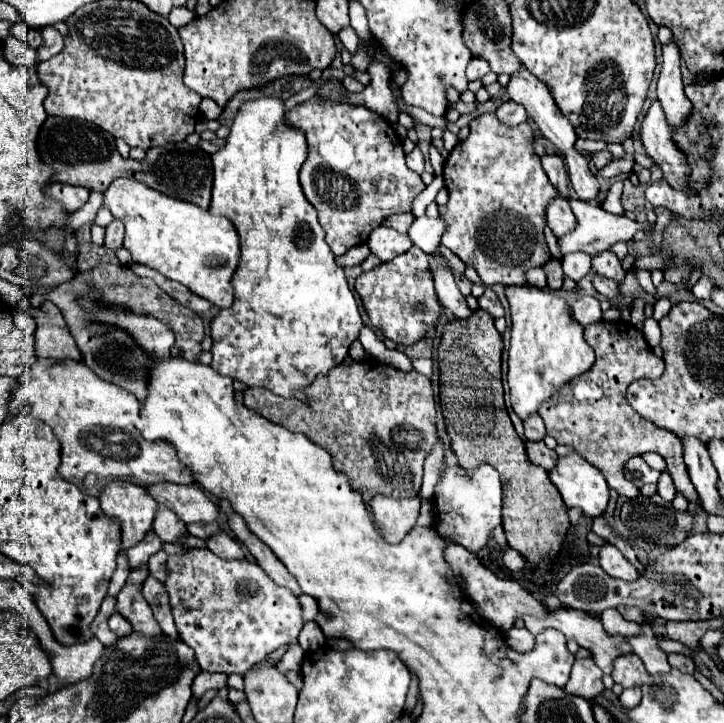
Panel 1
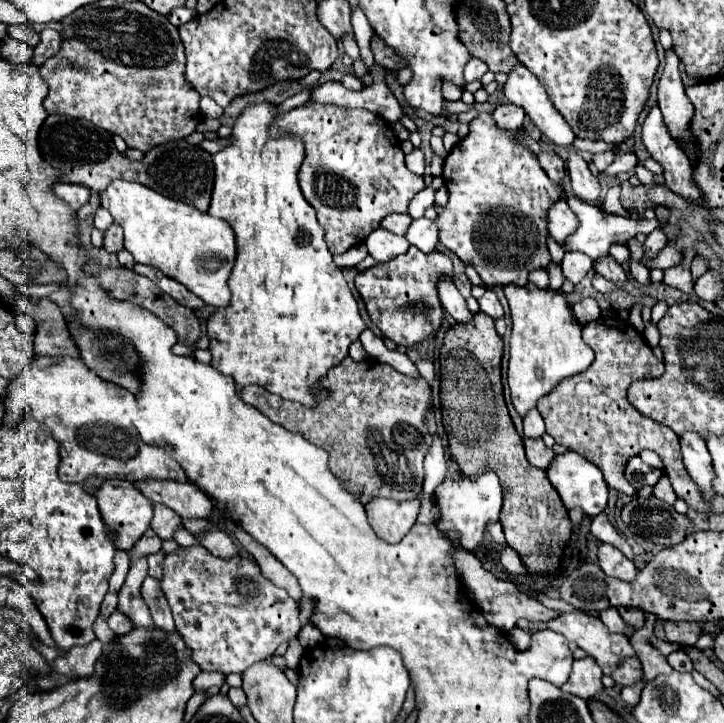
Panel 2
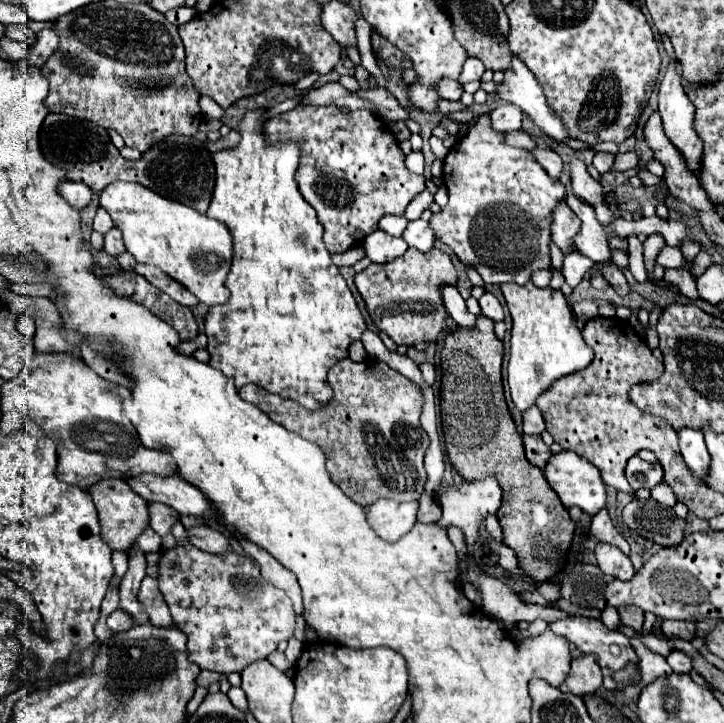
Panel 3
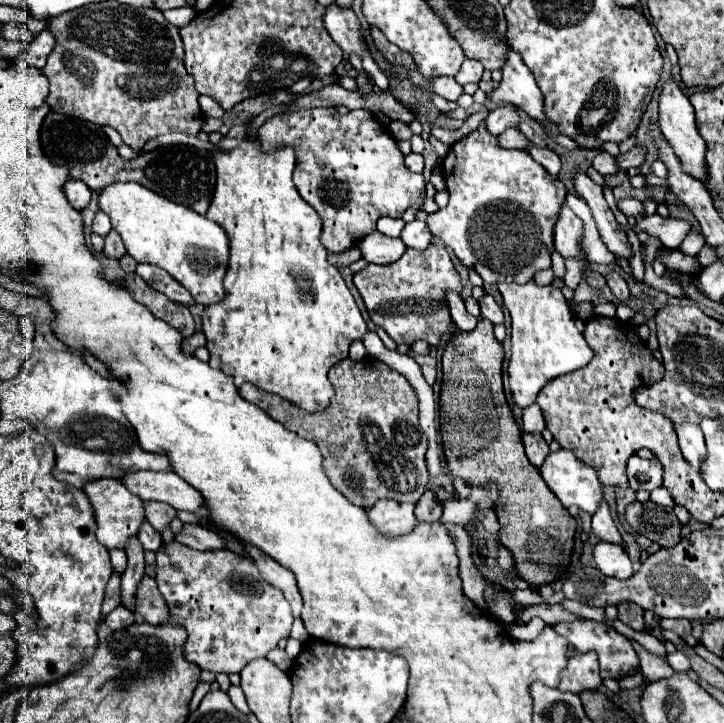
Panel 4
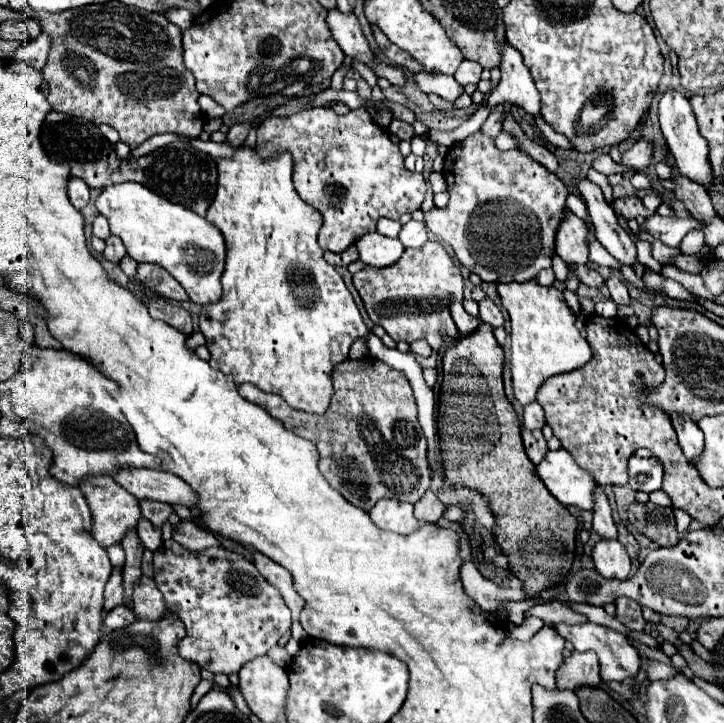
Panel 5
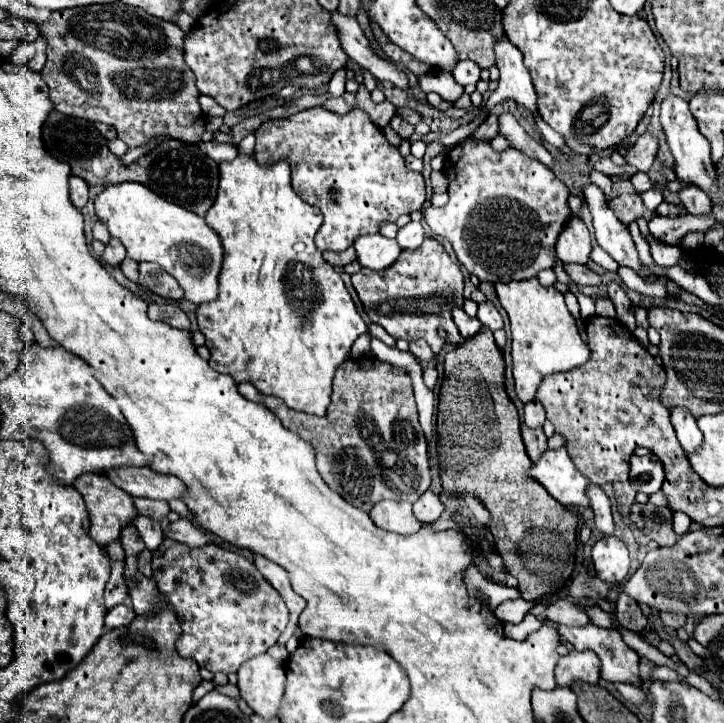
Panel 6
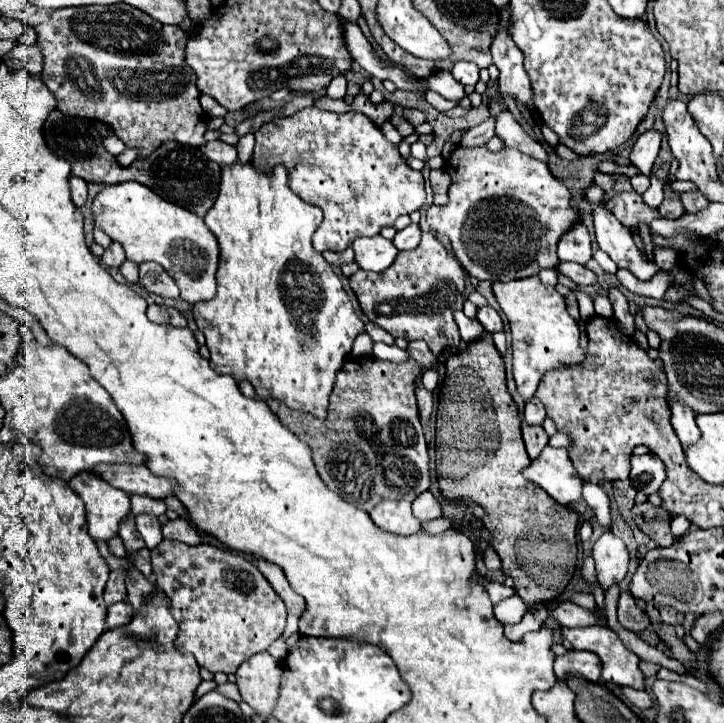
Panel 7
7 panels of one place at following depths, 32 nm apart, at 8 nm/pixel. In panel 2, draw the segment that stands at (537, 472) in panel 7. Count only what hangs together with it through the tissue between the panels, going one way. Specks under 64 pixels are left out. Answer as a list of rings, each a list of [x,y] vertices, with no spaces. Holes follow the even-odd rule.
[[[568,450],[564,454],[558,454],[556,460],[552,460],[552,468],[546,470],[546,476],[552,482],[552,486],[556,488],[556,492],[560,494],[560,498],[562,498],[562,502],[564,502],[566,508],[578,506],[590,518],[596,516],[596,514],[600,514],[606,508],[608,486],[604,482],[602,474],[598,472],[598,468],[592,462],[584,460],[580,454],[572,452],[572,450]]]

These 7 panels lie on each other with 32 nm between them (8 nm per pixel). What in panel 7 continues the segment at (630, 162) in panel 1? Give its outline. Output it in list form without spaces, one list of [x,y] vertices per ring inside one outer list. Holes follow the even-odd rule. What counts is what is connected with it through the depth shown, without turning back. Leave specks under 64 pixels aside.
[[[656,128],[640,134],[638,140],[634,142],[630,160],[632,160],[632,164],[634,164],[642,174],[646,174],[646,176],[650,176],[652,172],[652,164],[654,164],[654,160],[656,160],[656,156],[658,156],[660,142],[662,142],[662,132],[658,132]]]

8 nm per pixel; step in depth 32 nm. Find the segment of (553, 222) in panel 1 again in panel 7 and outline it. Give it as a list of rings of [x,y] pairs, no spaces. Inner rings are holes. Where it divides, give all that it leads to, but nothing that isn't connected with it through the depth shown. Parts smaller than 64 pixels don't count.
[[[576,224],[562,236],[562,240],[558,242],[558,258],[578,264],[586,264],[592,258],[590,234],[584,224]]]

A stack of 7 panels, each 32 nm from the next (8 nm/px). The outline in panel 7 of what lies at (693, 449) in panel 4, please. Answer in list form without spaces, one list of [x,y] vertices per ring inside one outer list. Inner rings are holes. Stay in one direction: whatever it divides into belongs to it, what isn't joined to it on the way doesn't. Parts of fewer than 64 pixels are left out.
[[[672,400],[670,408],[672,408],[672,426],[674,426],[680,442],[684,446],[694,444],[700,438],[700,430],[694,422],[694,412],[690,408],[686,408],[686,404],[680,404],[680,400]]]

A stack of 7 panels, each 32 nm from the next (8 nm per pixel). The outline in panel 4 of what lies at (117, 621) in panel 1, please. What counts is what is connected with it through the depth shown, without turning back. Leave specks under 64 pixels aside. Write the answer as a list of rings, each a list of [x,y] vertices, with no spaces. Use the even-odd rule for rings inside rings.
[[[118,606],[116,610],[112,610],[106,618],[104,618],[104,624],[110,628],[110,630],[122,630],[122,628],[128,628],[132,622],[134,622],[134,612],[128,612],[126,608]]]

